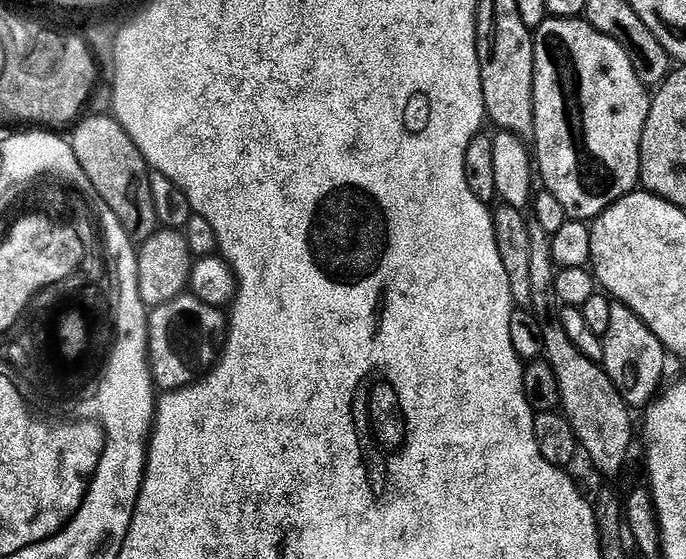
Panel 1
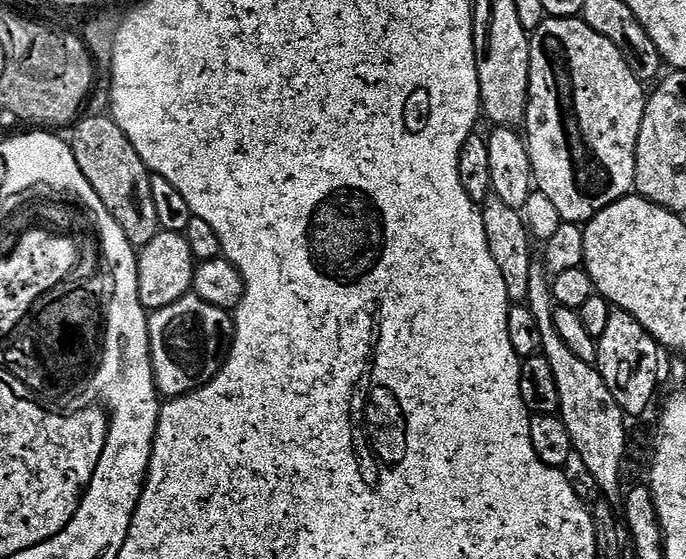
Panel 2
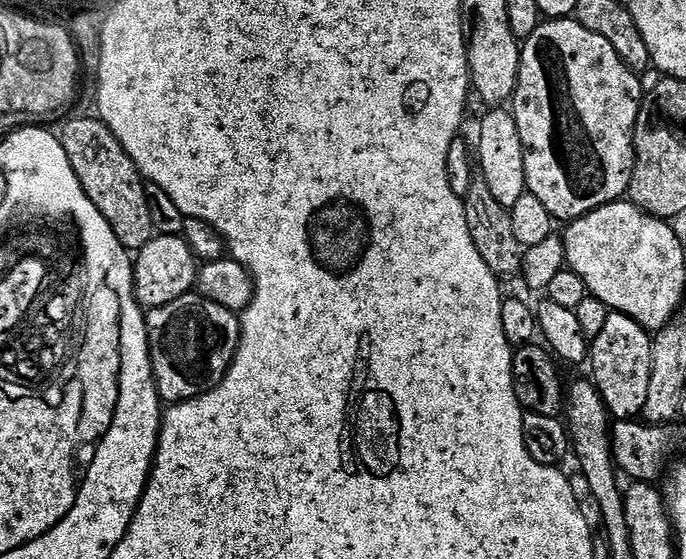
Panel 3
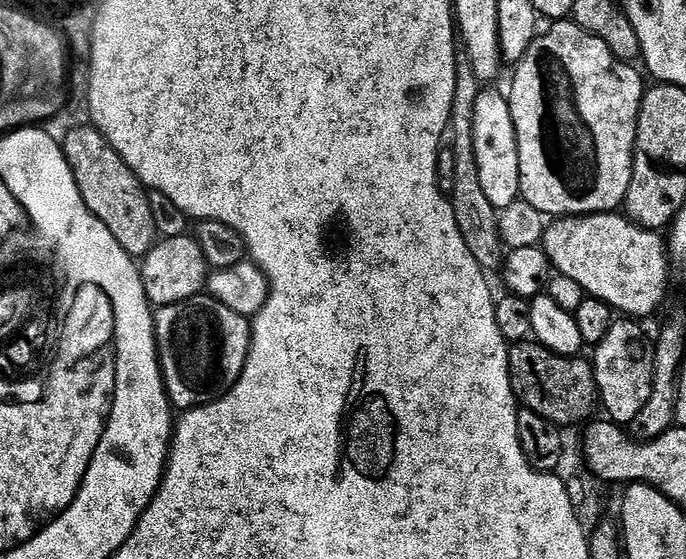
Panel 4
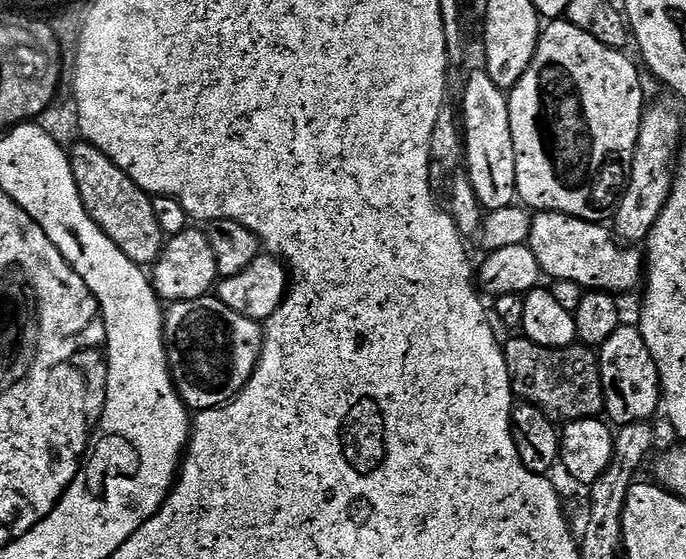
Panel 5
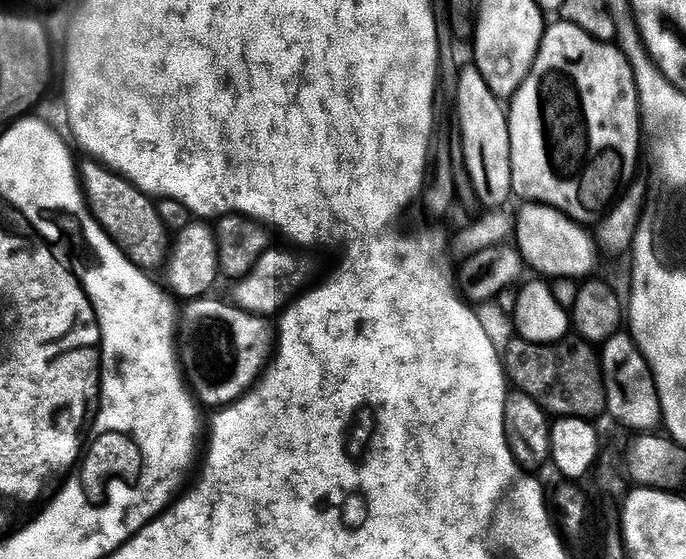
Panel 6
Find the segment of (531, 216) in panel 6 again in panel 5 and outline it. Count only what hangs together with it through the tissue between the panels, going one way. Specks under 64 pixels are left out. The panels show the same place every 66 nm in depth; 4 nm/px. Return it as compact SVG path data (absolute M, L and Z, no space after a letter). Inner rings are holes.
M536 212L532 216L532 229L528 235L527 245L531 248L534 258L538 258L541 273L545 277L552 276L553 281L569 280L580 284L584 290L603 290L613 294L628 292L636 287L639 289L642 284L642 260L640 264L637 249L632 246L621 246L617 237L609 229L608 232L600 222L580 220L577 216L567 216L561 212Z

